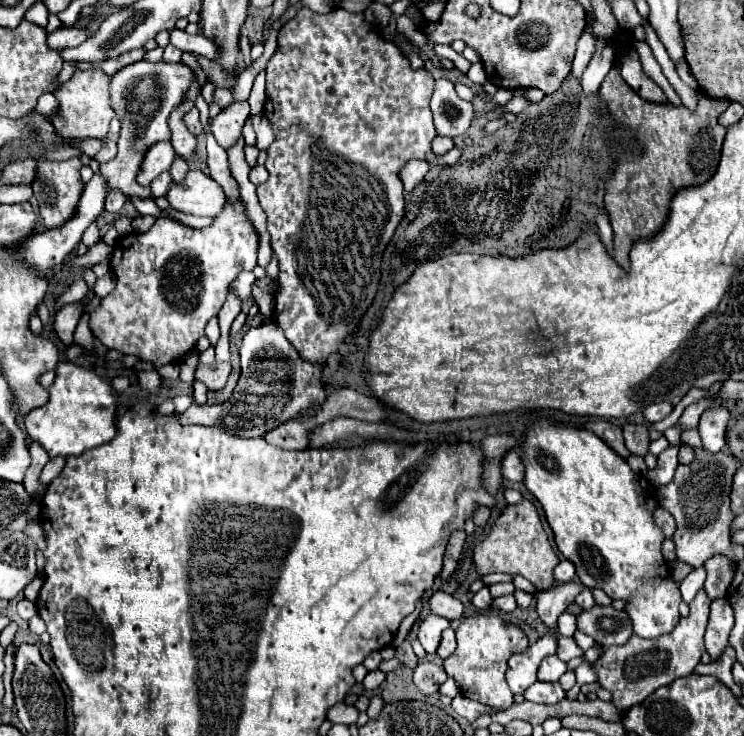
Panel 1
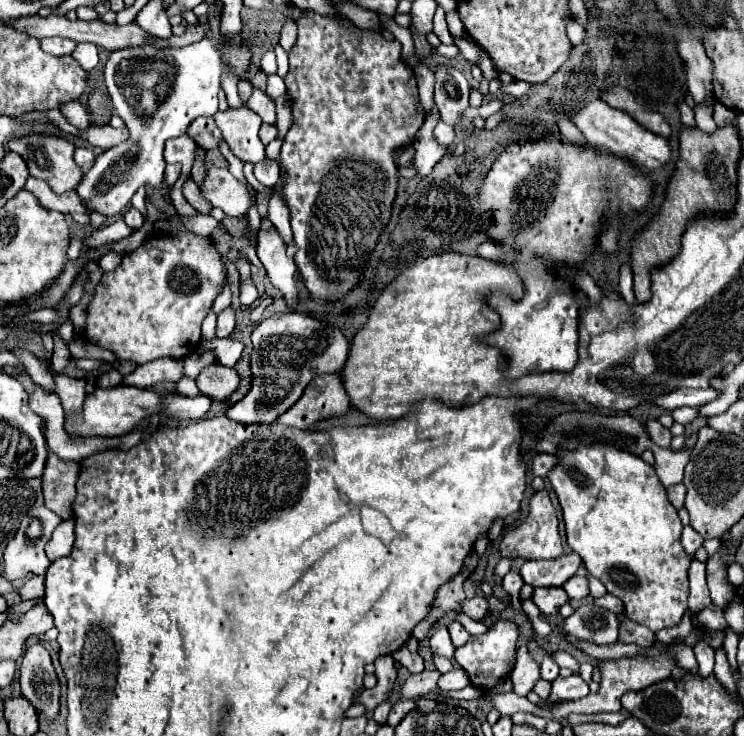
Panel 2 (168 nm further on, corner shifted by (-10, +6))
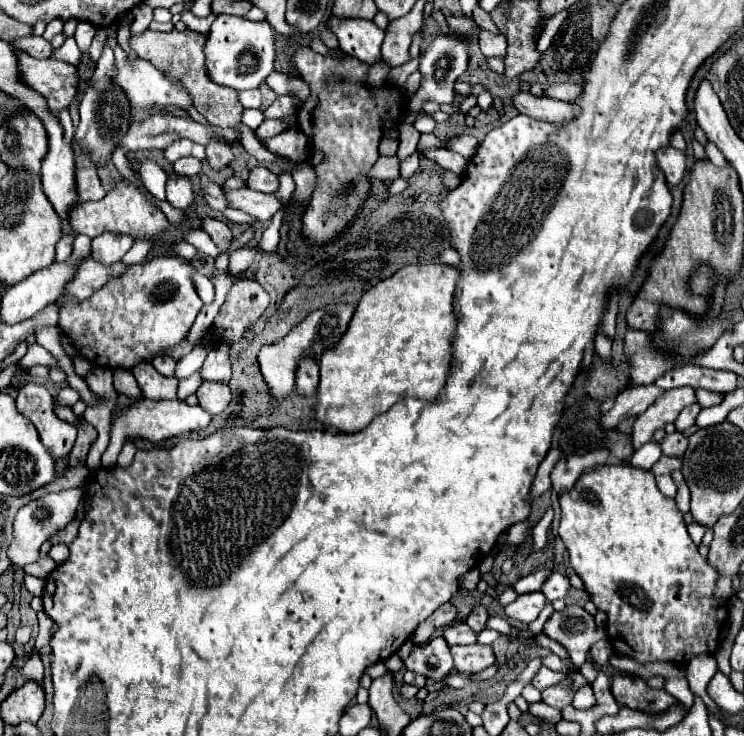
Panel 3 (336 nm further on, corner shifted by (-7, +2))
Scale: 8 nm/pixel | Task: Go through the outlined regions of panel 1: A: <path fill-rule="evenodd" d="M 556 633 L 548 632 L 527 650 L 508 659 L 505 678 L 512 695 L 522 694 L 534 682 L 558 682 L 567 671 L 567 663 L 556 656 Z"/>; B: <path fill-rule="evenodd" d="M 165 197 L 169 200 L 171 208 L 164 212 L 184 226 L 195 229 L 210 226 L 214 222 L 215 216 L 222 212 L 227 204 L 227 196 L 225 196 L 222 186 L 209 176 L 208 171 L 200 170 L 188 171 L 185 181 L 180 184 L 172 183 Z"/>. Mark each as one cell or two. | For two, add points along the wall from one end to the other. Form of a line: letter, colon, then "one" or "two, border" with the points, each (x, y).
A: two, border (555, 655), (547, 655), (538, 664), (536, 670), (537, 680)
B: two, border (171, 208), (198, 216), (210, 215), (213, 218)

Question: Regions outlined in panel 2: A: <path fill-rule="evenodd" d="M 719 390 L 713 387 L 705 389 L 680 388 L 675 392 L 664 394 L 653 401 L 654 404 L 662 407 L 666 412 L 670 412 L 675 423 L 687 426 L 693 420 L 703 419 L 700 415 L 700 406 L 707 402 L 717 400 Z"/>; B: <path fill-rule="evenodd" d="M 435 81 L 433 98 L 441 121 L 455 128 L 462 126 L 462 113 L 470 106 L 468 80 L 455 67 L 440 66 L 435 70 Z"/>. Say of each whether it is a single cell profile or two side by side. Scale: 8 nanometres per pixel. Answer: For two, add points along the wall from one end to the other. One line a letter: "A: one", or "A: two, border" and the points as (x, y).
A: two, border (698, 409), (696, 407), (682, 406), (670, 412)
B: one

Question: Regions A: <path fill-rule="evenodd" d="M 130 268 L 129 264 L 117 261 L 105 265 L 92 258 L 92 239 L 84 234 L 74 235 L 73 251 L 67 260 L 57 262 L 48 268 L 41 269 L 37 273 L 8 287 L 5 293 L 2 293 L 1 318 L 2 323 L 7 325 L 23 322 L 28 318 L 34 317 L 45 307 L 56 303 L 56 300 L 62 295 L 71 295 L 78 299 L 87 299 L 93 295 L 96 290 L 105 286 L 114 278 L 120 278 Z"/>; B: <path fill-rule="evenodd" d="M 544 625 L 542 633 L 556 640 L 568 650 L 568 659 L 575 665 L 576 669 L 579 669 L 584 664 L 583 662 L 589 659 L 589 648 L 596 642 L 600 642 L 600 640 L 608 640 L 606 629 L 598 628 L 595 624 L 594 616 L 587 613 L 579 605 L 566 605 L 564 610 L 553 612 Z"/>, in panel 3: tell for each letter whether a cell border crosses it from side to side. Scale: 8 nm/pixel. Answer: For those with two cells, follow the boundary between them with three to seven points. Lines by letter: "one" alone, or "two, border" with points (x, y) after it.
A: two, border (91, 257), (80, 264), (65, 286), (64, 294)
B: one

